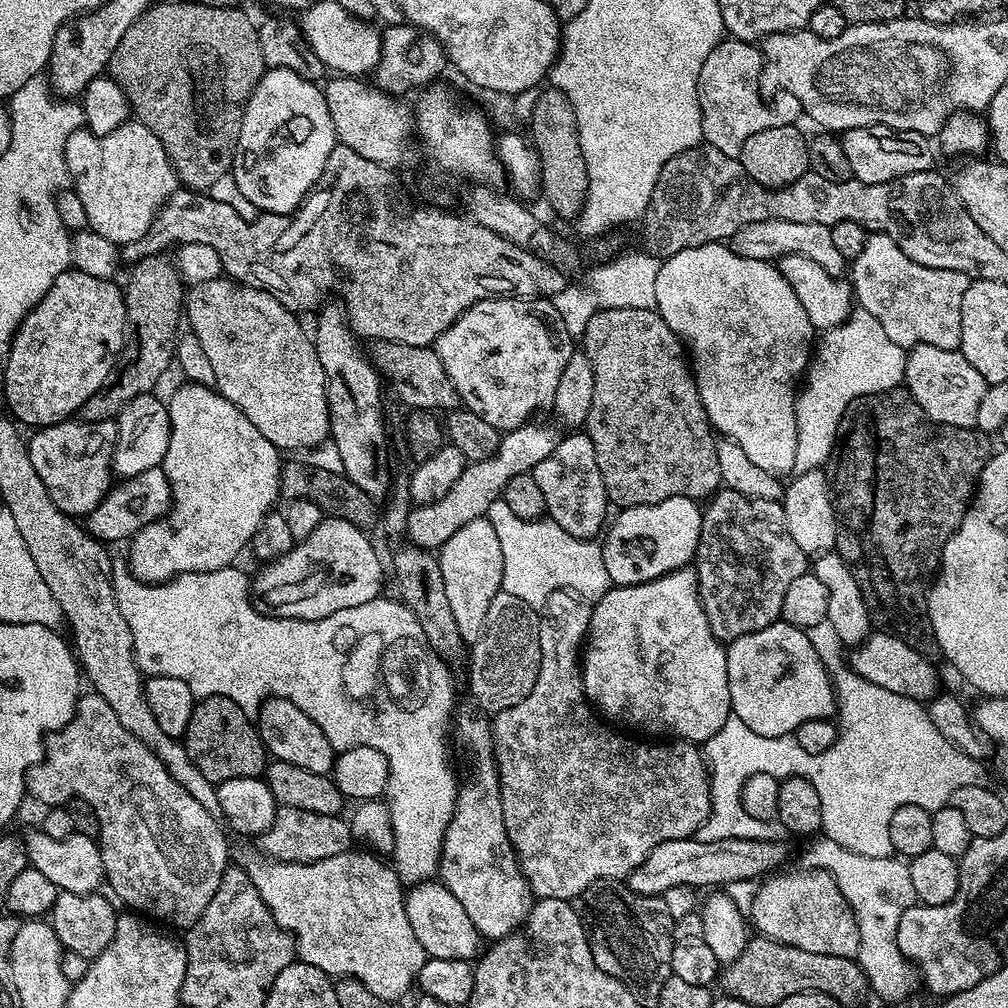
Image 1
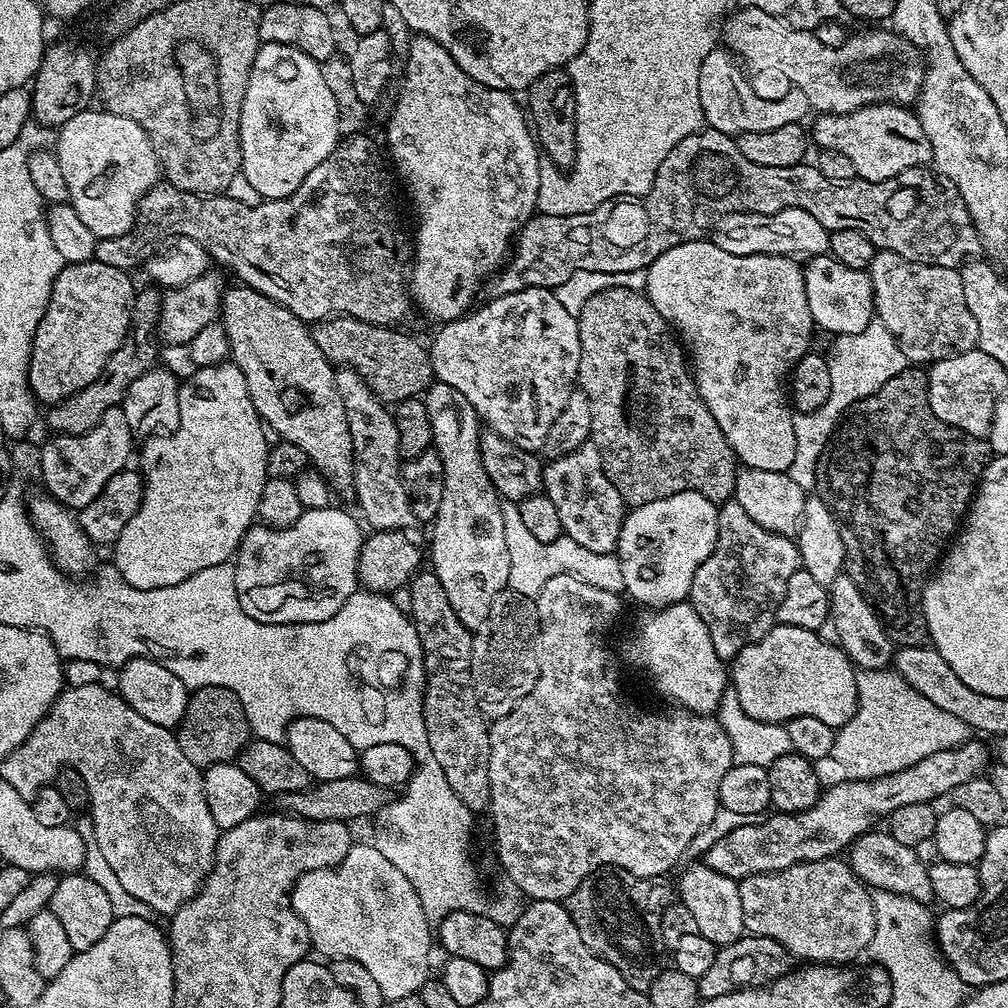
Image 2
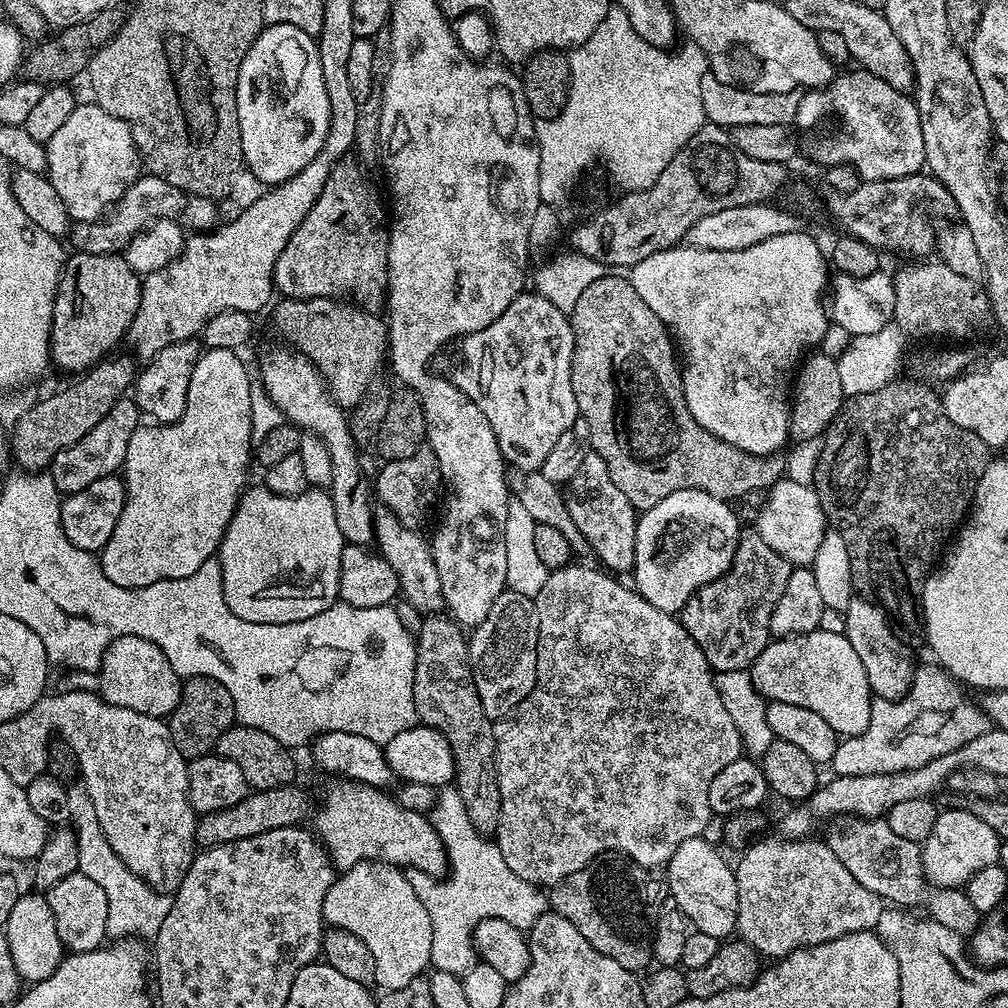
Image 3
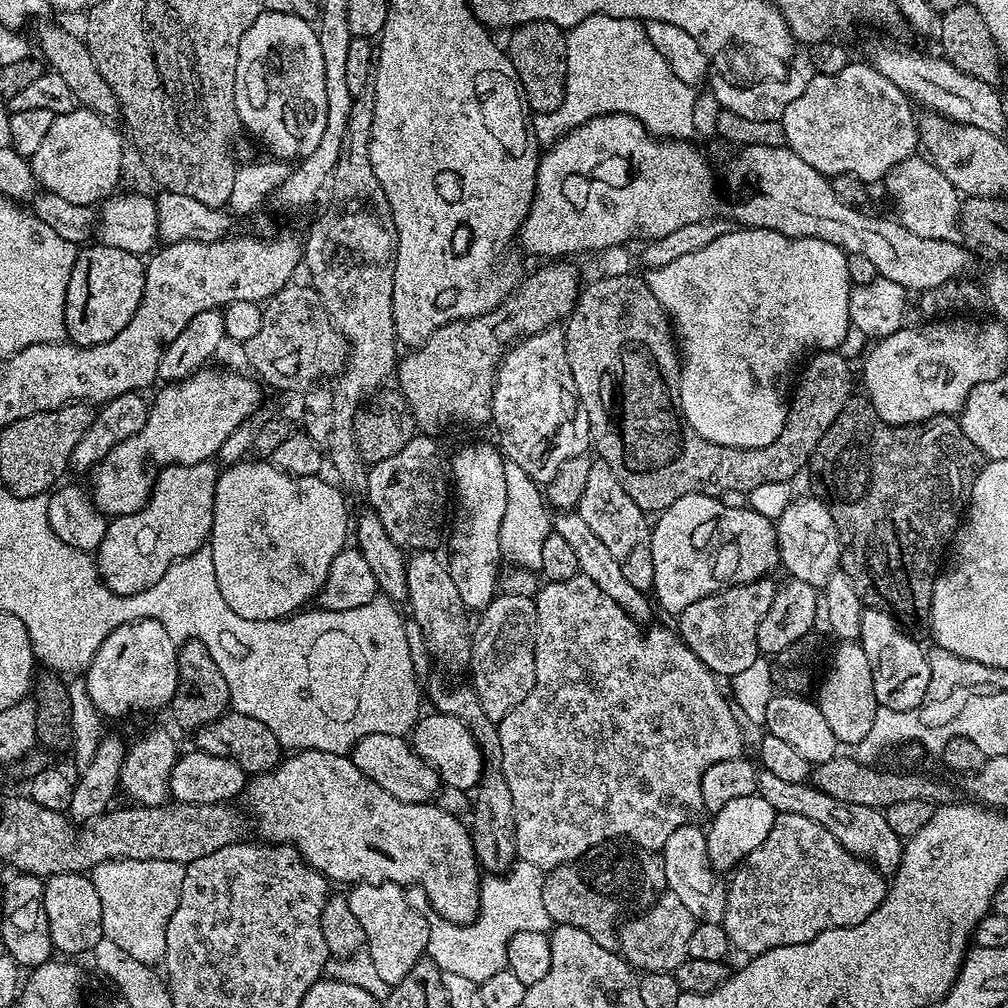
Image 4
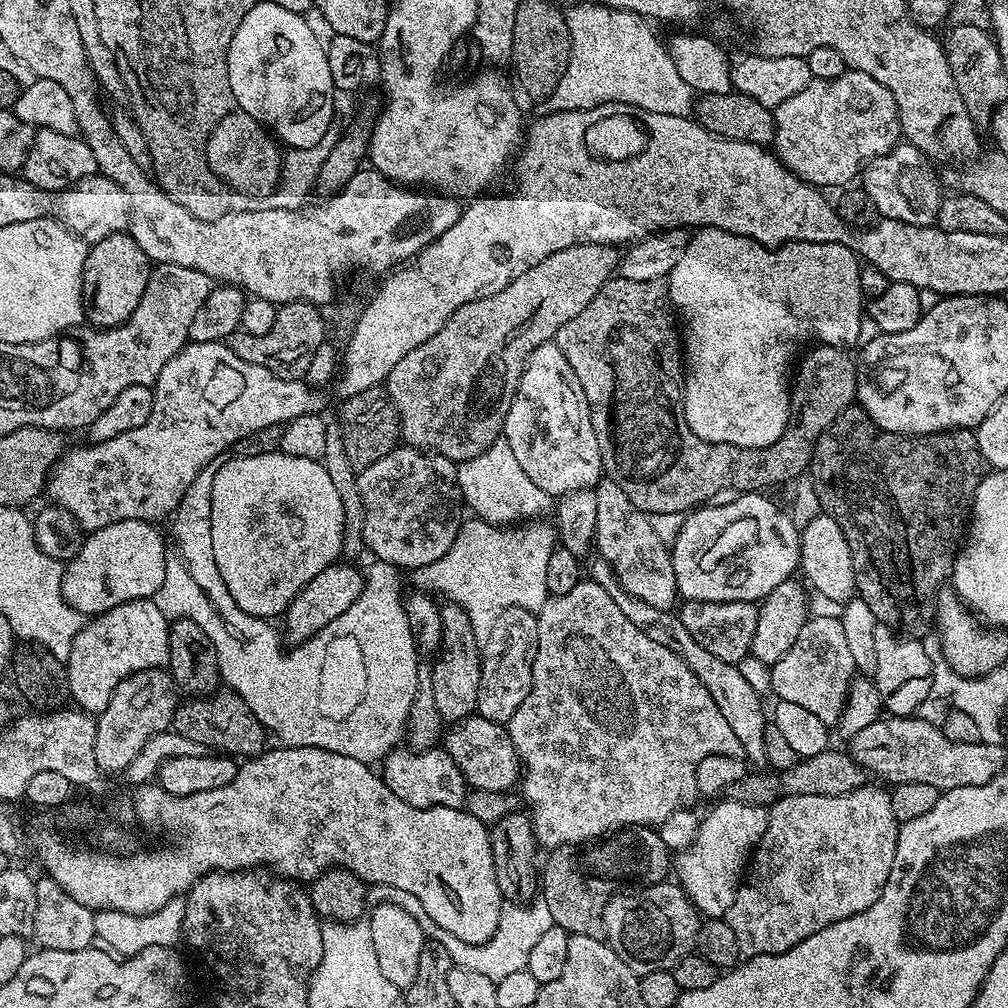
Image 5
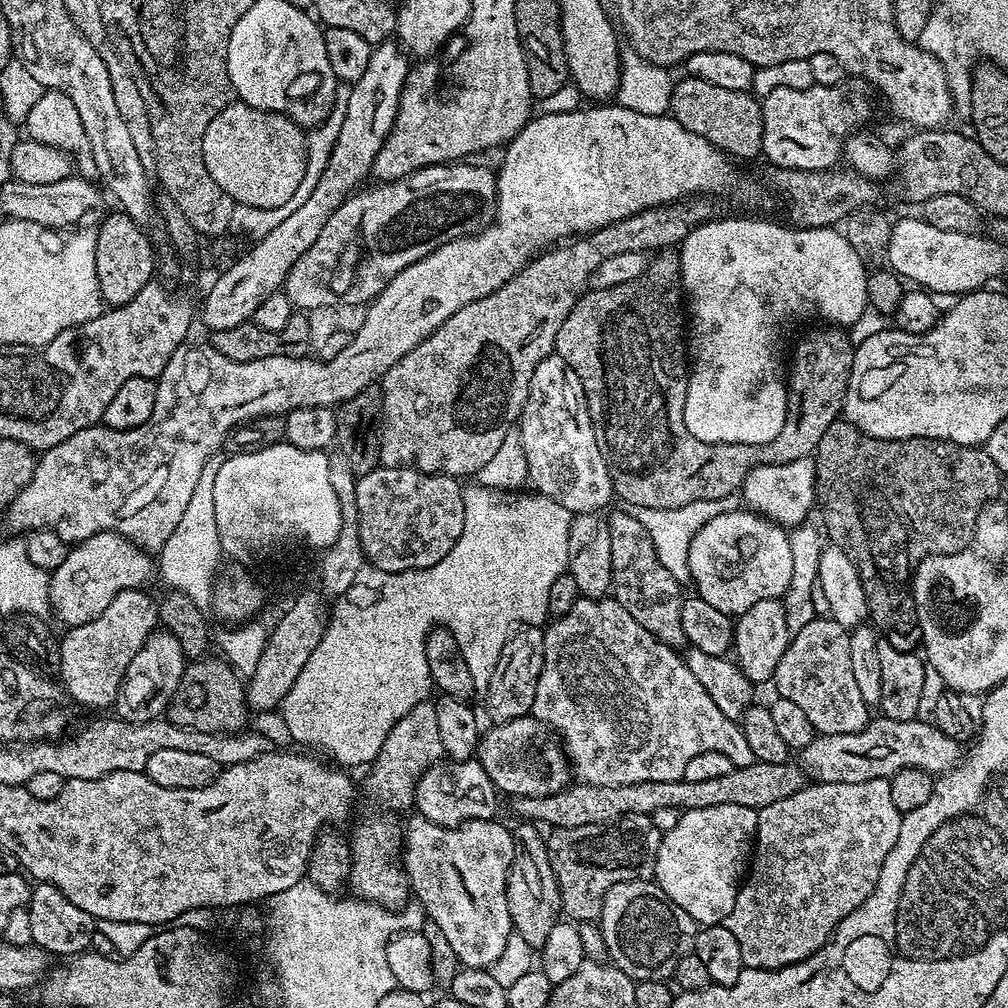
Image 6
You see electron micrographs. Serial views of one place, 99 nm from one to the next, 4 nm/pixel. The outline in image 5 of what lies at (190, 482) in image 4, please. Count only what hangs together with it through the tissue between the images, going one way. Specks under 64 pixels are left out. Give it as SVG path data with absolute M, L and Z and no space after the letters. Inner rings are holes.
M123 520L89 531L82 550L64 564L62 594L69 606L91 618L131 600L155 597L166 570L166 536L156 528L146 520Z

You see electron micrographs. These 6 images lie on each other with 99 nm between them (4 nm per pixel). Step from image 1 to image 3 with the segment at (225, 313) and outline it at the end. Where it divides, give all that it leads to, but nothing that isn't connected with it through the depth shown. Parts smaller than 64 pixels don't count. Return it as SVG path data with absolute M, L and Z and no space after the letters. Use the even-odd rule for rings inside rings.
M280 346L268 352L260 360L260 380L268 391L270 399L276 403L287 423L295 424L304 432L312 432L330 450L330 463L334 474L330 485L330 495L334 506L334 518L338 518L338 530L342 530L345 544L371 545L374 534L374 492L370 480L364 477L360 465L358 445L351 434L349 417L345 409L332 399L328 385L320 379L320 371L301 352L288 346Z

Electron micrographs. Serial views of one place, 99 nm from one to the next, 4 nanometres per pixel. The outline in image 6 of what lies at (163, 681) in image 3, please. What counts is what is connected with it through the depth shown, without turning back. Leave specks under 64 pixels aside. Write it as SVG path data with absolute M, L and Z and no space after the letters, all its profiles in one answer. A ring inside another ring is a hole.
M131 588L120 592L94 622L68 628L60 640L59 683L65 693L88 708L111 709L116 703L126 666L130 658L142 650L146 638L158 628L158 604L147 596L147 591Z

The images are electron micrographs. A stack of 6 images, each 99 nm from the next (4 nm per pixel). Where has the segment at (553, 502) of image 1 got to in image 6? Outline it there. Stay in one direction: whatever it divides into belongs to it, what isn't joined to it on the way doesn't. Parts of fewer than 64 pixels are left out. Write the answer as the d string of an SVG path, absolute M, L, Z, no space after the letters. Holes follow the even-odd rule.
M616 512L609 515L612 596L624 610L633 615L643 629L650 630L663 644L675 648L687 645L681 626L681 606L684 601L682 584L660 562L648 530L633 513Z

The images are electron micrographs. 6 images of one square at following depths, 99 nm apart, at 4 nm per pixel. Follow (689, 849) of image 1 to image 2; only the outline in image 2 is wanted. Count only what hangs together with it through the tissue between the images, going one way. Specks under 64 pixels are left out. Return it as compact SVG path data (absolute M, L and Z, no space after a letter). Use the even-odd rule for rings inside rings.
M969 738L957 748L930 754L922 762L894 774L829 785L810 810L776 812L764 818L769 820L737 823L737 828L709 846L708 853L702 856L703 863L739 882L758 874L781 872L802 862L839 857L844 847L845 851L858 837L875 829L879 825L876 823L898 810L898 806L910 806L910 802L931 804L939 801L939 796L947 797L956 786L979 777L989 767L988 748L983 739L976 739Z

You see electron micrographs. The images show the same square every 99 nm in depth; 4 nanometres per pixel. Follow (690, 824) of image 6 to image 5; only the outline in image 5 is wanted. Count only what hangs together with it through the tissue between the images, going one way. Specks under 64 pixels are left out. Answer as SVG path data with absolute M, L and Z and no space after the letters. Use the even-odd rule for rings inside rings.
M727 798L716 803L720 802L709 810L708 817L704 816L699 821L693 844L681 851L674 860L675 879L689 902L704 918L727 917L730 906L734 906L736 890L742 883L742 865L751 857L768 825L767 807Z

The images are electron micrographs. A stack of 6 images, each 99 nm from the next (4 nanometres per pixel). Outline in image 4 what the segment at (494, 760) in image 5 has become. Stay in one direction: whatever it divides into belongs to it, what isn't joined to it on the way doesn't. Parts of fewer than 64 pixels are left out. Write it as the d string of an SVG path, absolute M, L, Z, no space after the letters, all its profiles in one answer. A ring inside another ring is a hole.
M435 710L429 713L421 715L410 733L413 751L430 766L434 766L434 770L440 775L441 785L463 792L475 789L486 771L482 745L474 738L474 734L470 734L466 722L462 722L457 716Z

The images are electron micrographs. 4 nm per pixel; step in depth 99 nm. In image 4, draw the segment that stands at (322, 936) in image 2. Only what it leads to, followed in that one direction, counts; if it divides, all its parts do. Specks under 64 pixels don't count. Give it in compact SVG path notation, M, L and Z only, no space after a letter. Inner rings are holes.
M357 884L346 899L354 918L366 930L367 959L374 966L378 978L388 985L402 982L410 974L414 962L422 959L428 950L428 923L414 906L410 906L408 893L398 884Z

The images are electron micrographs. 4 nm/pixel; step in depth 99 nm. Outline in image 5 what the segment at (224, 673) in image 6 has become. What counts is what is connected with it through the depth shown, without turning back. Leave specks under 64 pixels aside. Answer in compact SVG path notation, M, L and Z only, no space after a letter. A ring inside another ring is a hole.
M217 690L211 696L185 699L177 707L171 731L182 734L194 742L202 742L202 746L215 753L233 758L258 756L266 748L265 728L258 722L258 718L254 718L250 706L246 706L246 702L242 702L237 692L231 690Z

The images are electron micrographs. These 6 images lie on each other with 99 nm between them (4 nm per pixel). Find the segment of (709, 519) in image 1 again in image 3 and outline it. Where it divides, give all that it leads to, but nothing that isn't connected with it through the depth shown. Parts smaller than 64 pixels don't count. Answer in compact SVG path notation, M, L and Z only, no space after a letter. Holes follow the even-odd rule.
M755 534L741 535L740 545L732 559L732 567L721 576L702 586L686 601L678 613L678 619L684 629L694 638L694 642L706 654L706 662L713 673L726 670L748 670L763 652L770 641L770 614L774 614L774 606L778 598L782 598L782 590L786 590L786 582L790 579L793 565L788 563L782 554L770 550L766 542Z

